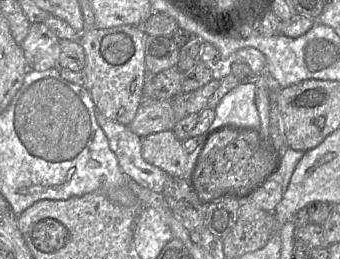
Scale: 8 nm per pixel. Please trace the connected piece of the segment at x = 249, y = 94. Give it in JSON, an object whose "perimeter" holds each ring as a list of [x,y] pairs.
{"perimeter":[[[240,83],[215,107],[216,117],[209,129],[221,127],[257,132],[260,116],[255,104],[255,83]]]}

